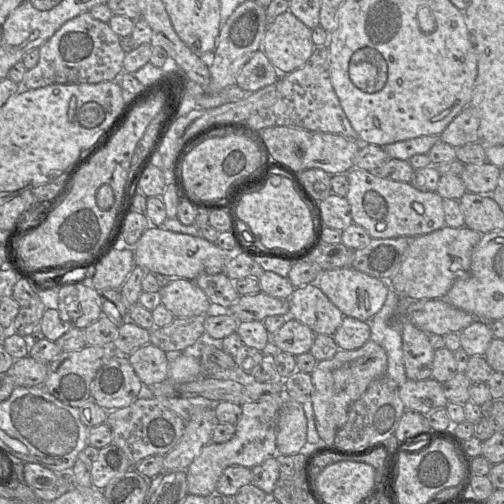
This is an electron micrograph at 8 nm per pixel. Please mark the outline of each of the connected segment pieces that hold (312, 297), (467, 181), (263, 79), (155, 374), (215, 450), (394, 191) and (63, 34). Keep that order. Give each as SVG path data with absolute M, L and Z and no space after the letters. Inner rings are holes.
M316 283L295 288L288 304L288 317L305 324L315 334L333 335L344 318Z
M486 161L485 163L465 164L459 177L468 192L492 197L499 174L500 168Z
M259 49L241 68L236 76L235 85L247 92L256 92L275 83L280 75L263 50Z
M147 343L135 349L128 360L143 385L148 388L167 379L170 357L157 346Z
M282 398L262 402L246 402L241 405L242 416L236 424L232 439L224 443L210 442L186 469L188 494L209 496L216 493L216 485L223 470L229 466L244 466L249 469L276 456L276 435Z
M353 168L347 173L349 183L346 199L351 207L352 222L363 227L372 239L417 237L446 226L443 201L437 192L420 191L408 182L384 179L373 171Z
M89 12L67 21L39 48L37 65L26 71L22 81L18 84L24 90L34 90L51 84L97 84L104 81L115 81L119 84L120 74L123 72L125 53L120 45L120 37L110 28L108 23L94 19Z

